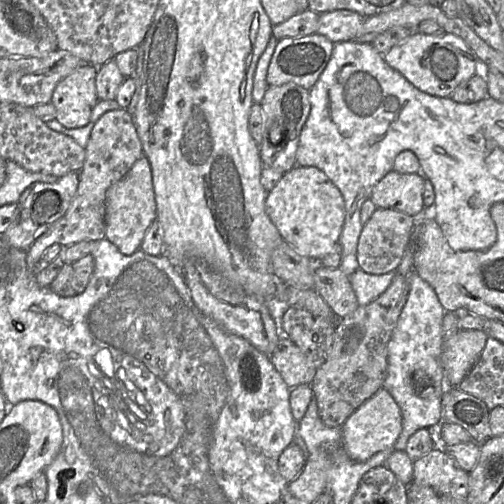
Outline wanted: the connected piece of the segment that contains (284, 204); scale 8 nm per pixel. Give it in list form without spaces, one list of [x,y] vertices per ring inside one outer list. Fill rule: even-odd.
[[[295,165],[267,194],[266,213],[283,241],[298,254],[320,260],[339,242],[345,218],[344,200],[339,189],[320,169]]]

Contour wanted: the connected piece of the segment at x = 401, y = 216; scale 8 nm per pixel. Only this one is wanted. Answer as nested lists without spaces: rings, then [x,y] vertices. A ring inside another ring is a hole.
[[[378,208],[363,225],[357,245],[359,269],[375,275],[396,271],[406,248],[411,243],[412,231],[417,218],[393,209]]]

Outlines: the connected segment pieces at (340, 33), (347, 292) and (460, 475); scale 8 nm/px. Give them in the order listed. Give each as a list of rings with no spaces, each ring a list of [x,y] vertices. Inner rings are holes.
[[[336,10],[320,14],[317,34],[325,36],[333,44],[354,41],[365,17],[350,11]]]
[[[319,264],[315,272],[314,289],[337,319],[342,319],[359,307],[349,277],[339,267],[326,268]]]
[[[437,446],[423,457],[414,461],[413,482],[432,487],[439,494],[453,498],[467,498],[469,493],[469,473],[463,470],[448,455],[443,447]]]

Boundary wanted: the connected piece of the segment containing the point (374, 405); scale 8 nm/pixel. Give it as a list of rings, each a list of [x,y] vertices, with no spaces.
[[[384,388],[366,400],[341,427],[341,447],[351,460],[364,462],[392,447],[402,431],[402,414],[392,395]]]

